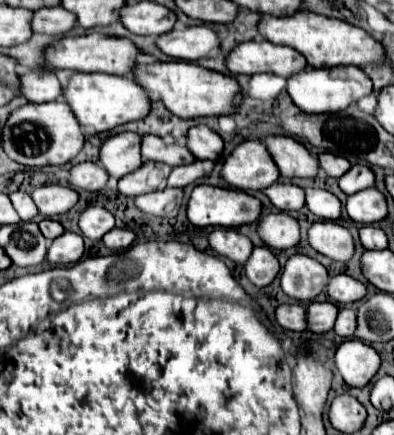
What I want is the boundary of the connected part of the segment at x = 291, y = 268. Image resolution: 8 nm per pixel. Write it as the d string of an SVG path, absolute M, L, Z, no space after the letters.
M293 254L281 274L283 292L301 302L311 302L315 296L319 296L327 282L329 274L325 266L303 254Z

